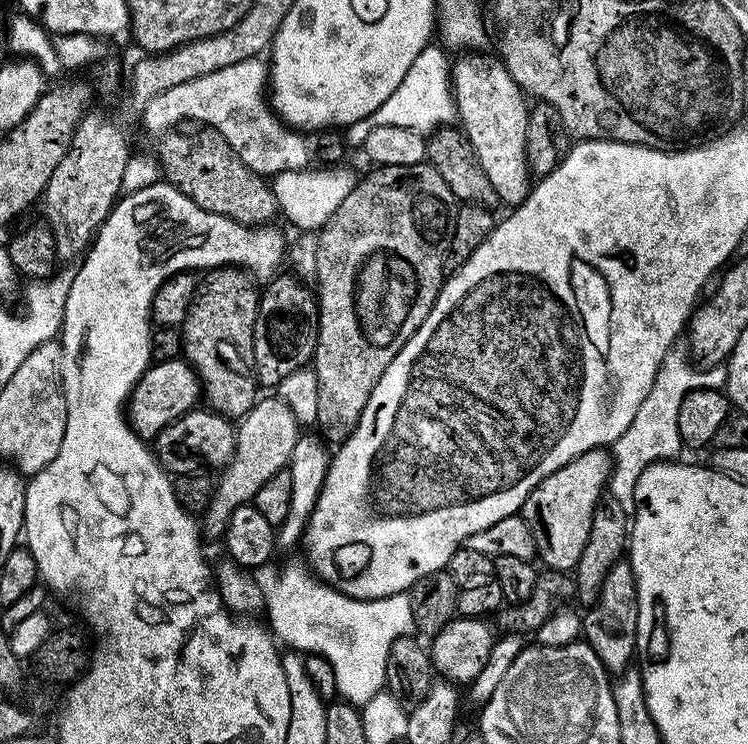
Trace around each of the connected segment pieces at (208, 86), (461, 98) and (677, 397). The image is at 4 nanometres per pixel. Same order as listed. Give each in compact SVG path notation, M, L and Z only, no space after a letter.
M261 57L246 58L246 62L234 62L234 66L226 66L222 70L214 70L214 74L205 74L203 78L194 78L194 82L182 82L182 86L173 86L172 89L166 90L166 94L158 94L154 98L150 98L150 102L144 107L142 119L144 124L152 132L168 132L175 124L180 124L183 120L197 120L200 124L205 124L215 135L226 138L226 142L232 147L232 152L238 154L238 158L242 158L242 162L246 162L246 166L250 166L250 170L254 170L258 175L265 178L275 178L280 172L284 171L301 171L309 167L308 148L310 152L310 144L304 141L305 133L295 128L289 128L279 116L276 115L272 108L270 100L270 68Z
M484 54L461 55L464 57L450 68L458 124L470 146L474 146L474 154L478 154L478 162L482 162L490 186L494 186L497 201L515 206L523 202L530 191L528 159L524 153L530 104L526 93L510 78L499 59L480 55Z
M674 346L666 354L658 374L654 378L654 386L650 386L650 394L638 406L638 414L634 414L634 422L626 426L626 434L611 445L612 475L610 477L610 494L618 498L622 510L635 513L634 486L646 470L646 466L658 464L661 460L672 460L682 452L680 435L678 434L678 406L682 406L682 398L690 394L690 390L699 388L723 389L728 383L728 369L724 364L715 364L712 368L697 366L690 359L687 347Z

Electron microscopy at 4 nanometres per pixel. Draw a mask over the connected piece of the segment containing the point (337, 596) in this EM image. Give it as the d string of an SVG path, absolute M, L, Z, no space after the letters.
M303 559L300 560L290 561L280 574L272 566L255 569L254 577L264 593L264 603L268 610L267 627L281 645L288 644L284 646L301 654L313 652L327 658L330 666L334 666L334 678L338 678L339 695L347 703L363 706L376 694L385 691L386 658L390 654L390 646L394 646L398 638L413 631L412 597L408 592L399 592L377 600L359 600L324 583L313 575Z

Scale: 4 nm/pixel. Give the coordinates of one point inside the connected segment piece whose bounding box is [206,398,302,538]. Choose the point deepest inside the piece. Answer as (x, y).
(265, 437)

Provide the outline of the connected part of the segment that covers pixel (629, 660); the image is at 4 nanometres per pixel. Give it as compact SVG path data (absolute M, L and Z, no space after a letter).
M621 558L610 566L602 578L600 592L595 602L582 616L582 636L598 654L602 666L609 673L620 674L633 663L636 655L636 635L638 634L638 586L632 573L631 563Z

